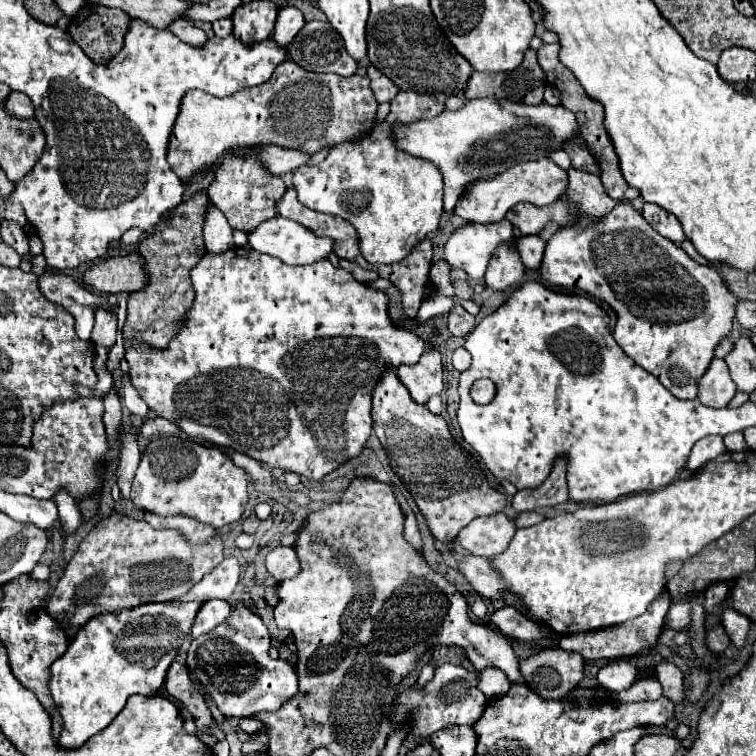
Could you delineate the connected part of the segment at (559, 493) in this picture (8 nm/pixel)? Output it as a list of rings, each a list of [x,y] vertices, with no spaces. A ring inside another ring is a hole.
[[[562,460],[556,462],[554,472],[538,486],[518,490],[512,498],[512,506],[518,512],[538,510],[546,506],[558,506],[568,500],[568,484],[566,484],[566,464]]]

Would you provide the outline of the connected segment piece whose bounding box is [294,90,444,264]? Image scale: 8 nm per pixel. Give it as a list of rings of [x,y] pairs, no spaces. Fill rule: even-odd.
[[[400,90],[398,96],[390,102],[390,114],[378,130],[374,130],[368,138],[360,142],[342,142],[334,146],[328,154],[326,160],[322,160],[316,166],[304,166],[294,172],[294,188],[298,192],[298,200],[316,210],[316,212],[326,212],[340,216],[354,224],[358,236],[360,236],[360,246],[362,246],[362,256],[370,264],[394,264],[400,262],[402,258],[408,256],[408,252],[426,238],[426,234],[434,232],[440,228],[440,214],[442,214],[442,174],[438,168],[434,168],[432,162],[414,158],[410,154],[398,152],[394,148],[394,142],[388,134],[386,126],[392,124],[408,124],[414,120],[422,118],[434,118],[444,110],[444,102],[436,102],[434,98],[426,94],[418,94],[412,90]]]

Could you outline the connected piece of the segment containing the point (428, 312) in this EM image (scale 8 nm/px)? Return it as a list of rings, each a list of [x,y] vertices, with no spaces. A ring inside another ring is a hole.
[[[442,294],[424,300],[424,304],[420,306],[420,312],[418,312],[418,316],[416,316],[416,324],[424,324],[424,322],[428,322],[428,320],[434,318],[434,316],[448,314],[448,310],[450,310],[456,302],[458,302],[458,300],[448,298],[448,296],[442,296]]]

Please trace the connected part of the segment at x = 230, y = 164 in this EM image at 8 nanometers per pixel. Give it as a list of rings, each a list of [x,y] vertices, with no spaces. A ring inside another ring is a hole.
[[[228,154],[220,164],[216,164],[214,182],[206,190],[210,202],[222,210],[228,224],[234,230],[242,230],[242,232],[252,232],[262,222],[278,216],[276,202],[286,192],[286,184],[278,176],[270,174],[264,168],[264,164],[256,158],[258,156]]]

